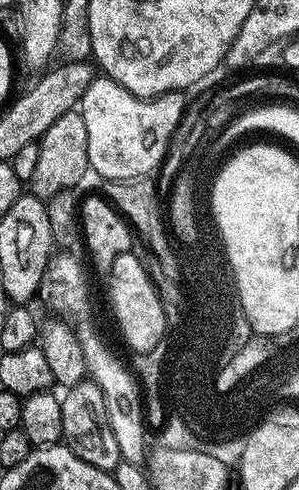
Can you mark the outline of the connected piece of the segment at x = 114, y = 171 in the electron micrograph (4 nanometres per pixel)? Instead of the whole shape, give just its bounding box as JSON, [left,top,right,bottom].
[78,76,188,180]

